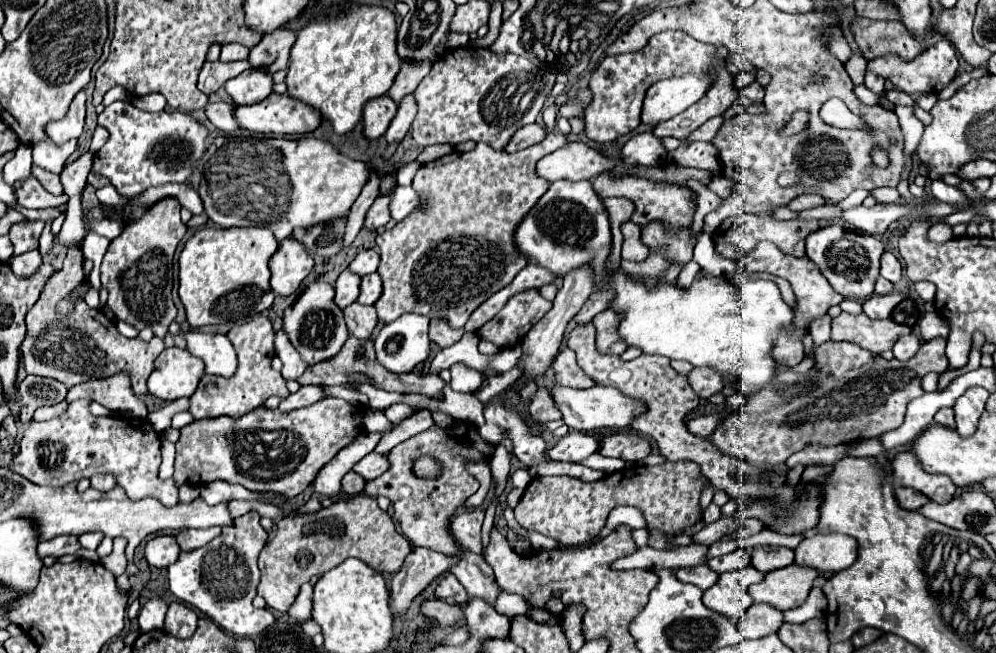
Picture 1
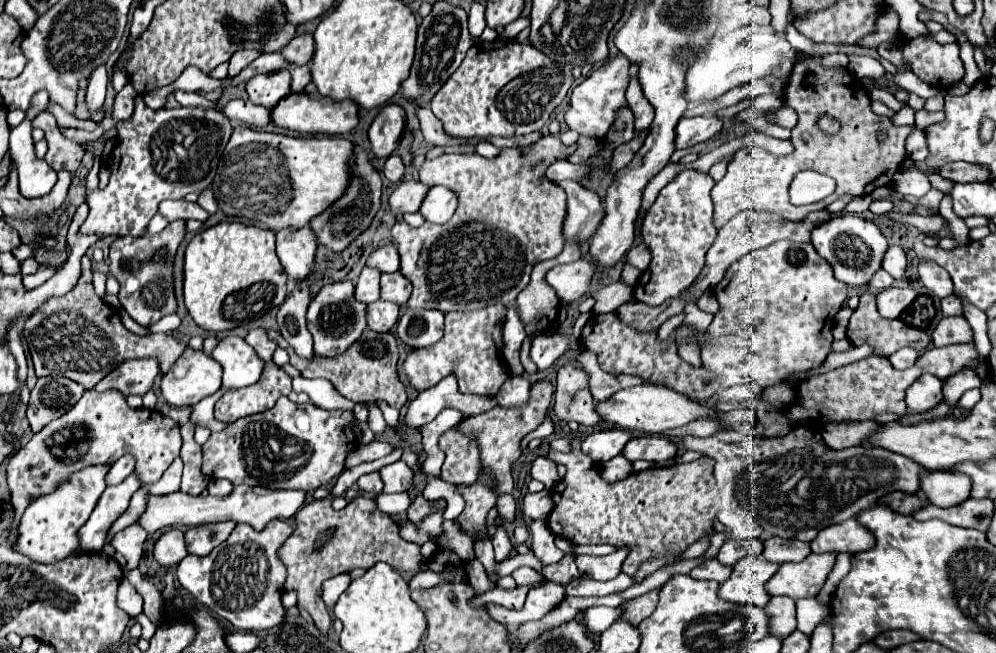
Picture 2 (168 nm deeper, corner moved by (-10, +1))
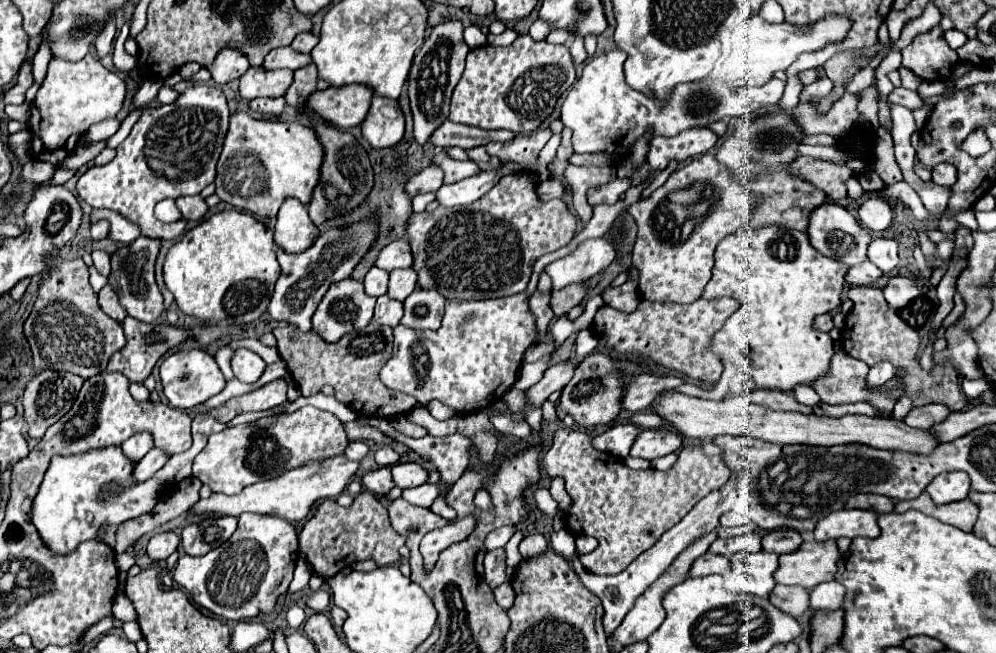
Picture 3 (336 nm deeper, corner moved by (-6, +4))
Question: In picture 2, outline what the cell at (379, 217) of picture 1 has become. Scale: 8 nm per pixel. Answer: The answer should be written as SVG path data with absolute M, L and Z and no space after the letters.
M408 180L408 182L400 182L396 186L396 190L392 192L388 204L390 210L394 214L408 214L408 212L416 212L422 204L422 198L426 196L428 186L420 184L418 180Z

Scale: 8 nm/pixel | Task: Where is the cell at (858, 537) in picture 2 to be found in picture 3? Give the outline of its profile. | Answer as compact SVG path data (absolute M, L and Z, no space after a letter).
M852 509L852 511L836 511L818 521L814 529L816 541L828 541L838 537L878 537L878 513L868 509Z

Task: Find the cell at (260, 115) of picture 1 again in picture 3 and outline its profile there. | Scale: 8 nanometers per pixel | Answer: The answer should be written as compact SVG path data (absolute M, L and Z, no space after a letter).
M346 85L346 87L328 87L326 91L316 91L310 95L308 99L308 107L314 109L316 113L320 113L326 121L330 121L332 125L340 127L340 129L348 129L354 125L360 125L370 109L372 103L372 89L368 89L366 85Z

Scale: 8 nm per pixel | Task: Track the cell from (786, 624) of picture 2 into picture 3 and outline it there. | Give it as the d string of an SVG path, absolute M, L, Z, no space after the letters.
M776 585L770 593L770 601L772 605L784 609L784 613L792 615L794 619L800 619L806 615L806 611L810 609L808 605L808 589L798 587L798 585Z

